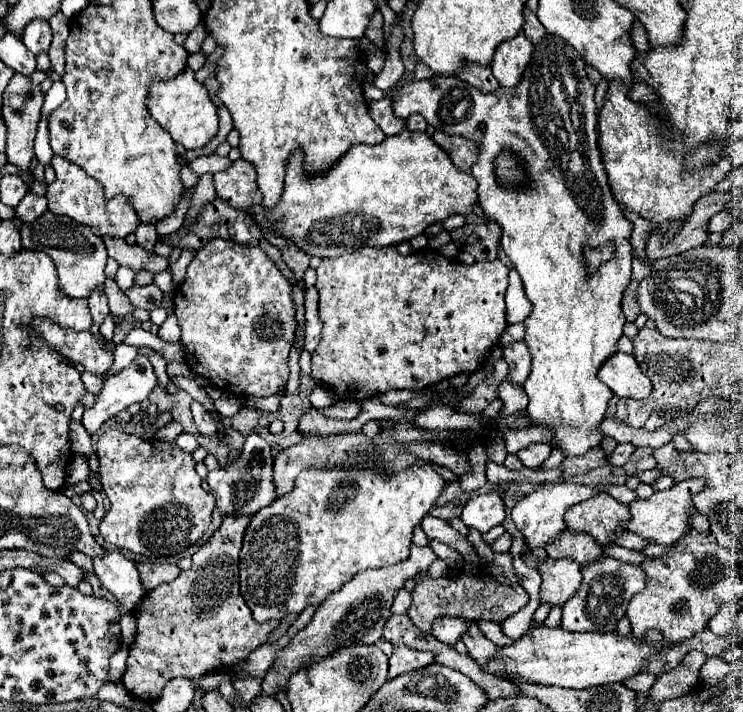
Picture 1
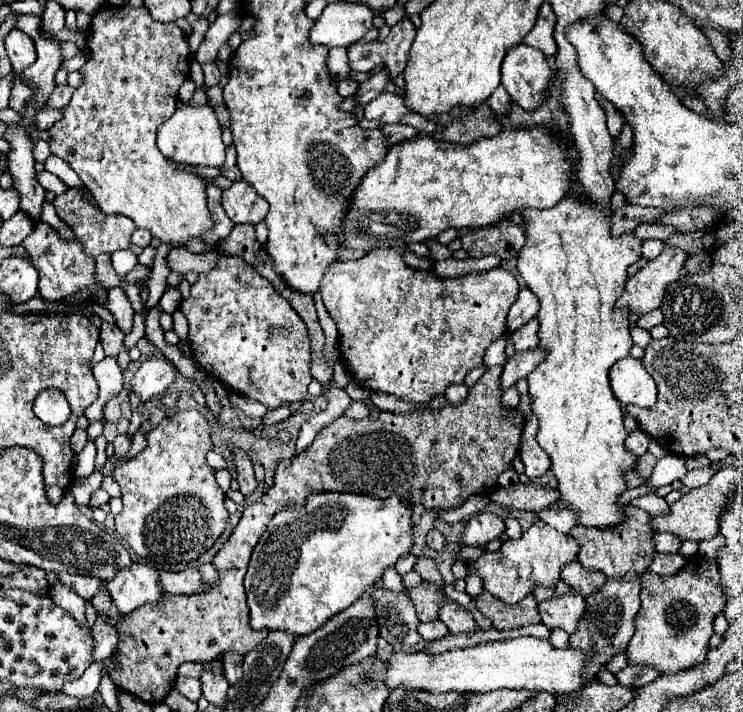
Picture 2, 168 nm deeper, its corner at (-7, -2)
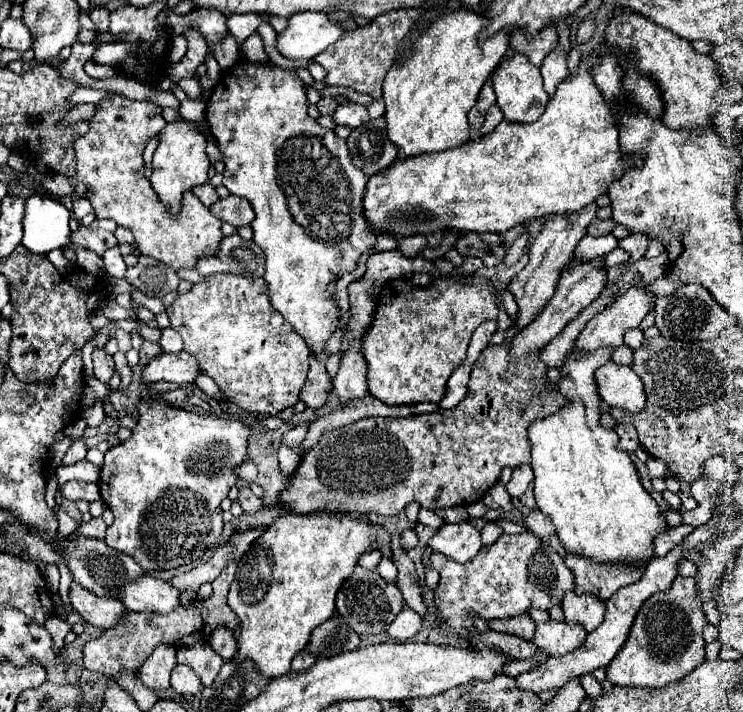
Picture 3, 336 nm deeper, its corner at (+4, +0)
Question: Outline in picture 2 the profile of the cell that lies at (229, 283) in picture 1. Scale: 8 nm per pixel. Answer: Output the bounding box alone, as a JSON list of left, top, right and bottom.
[180,254,312,410]

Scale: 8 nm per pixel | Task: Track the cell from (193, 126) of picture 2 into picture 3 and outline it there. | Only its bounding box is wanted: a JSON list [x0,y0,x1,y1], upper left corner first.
[151,118,209,212]

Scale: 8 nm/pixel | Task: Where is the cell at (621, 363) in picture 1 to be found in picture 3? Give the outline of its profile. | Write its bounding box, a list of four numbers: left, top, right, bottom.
[595,362,645,412]

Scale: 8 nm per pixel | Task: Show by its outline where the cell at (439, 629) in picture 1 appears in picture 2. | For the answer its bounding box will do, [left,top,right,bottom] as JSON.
[418,620,448,640]

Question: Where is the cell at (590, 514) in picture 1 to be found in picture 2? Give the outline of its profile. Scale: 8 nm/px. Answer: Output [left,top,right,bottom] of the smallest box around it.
[570,506,656,578]

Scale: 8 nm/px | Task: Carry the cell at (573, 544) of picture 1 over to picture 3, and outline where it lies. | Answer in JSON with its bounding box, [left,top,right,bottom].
[563,590,605,632]

